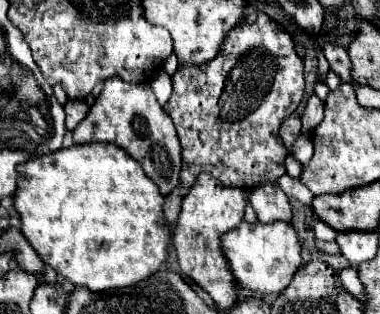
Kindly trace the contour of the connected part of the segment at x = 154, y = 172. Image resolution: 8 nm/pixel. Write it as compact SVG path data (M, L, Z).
M121 78L105 80L101 94L95 98L87 116L73 130L75 144L91 144L91 142L109 142L123 148L131 158L139 160L145 174L159 186L161 194L167 196L179 182L181 170L181 150L177 130L159 106L153 88L147 82L131 84Z

